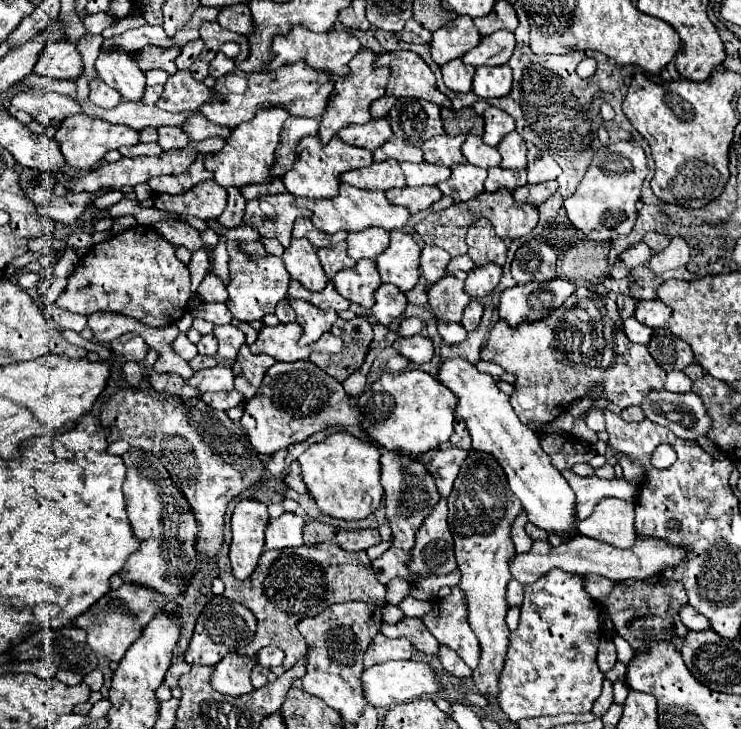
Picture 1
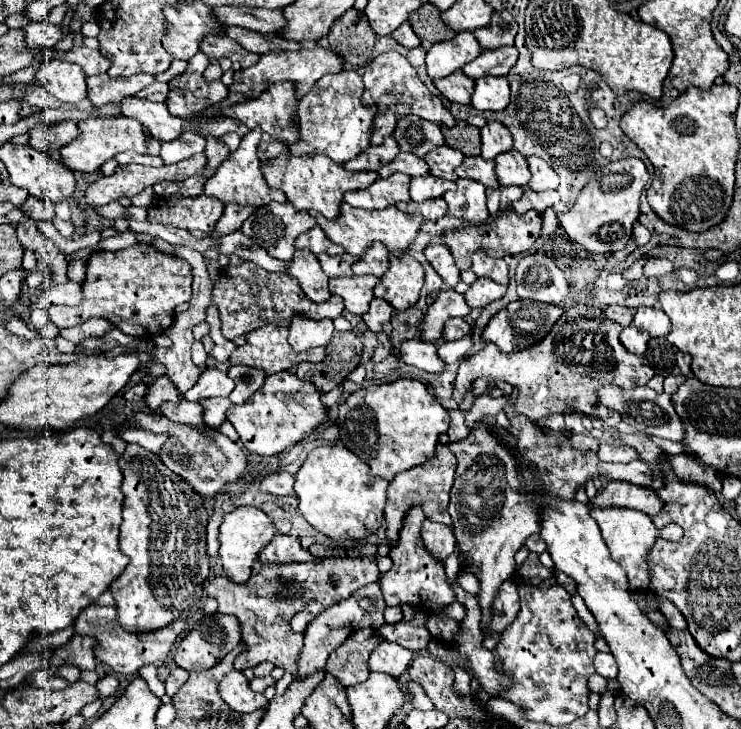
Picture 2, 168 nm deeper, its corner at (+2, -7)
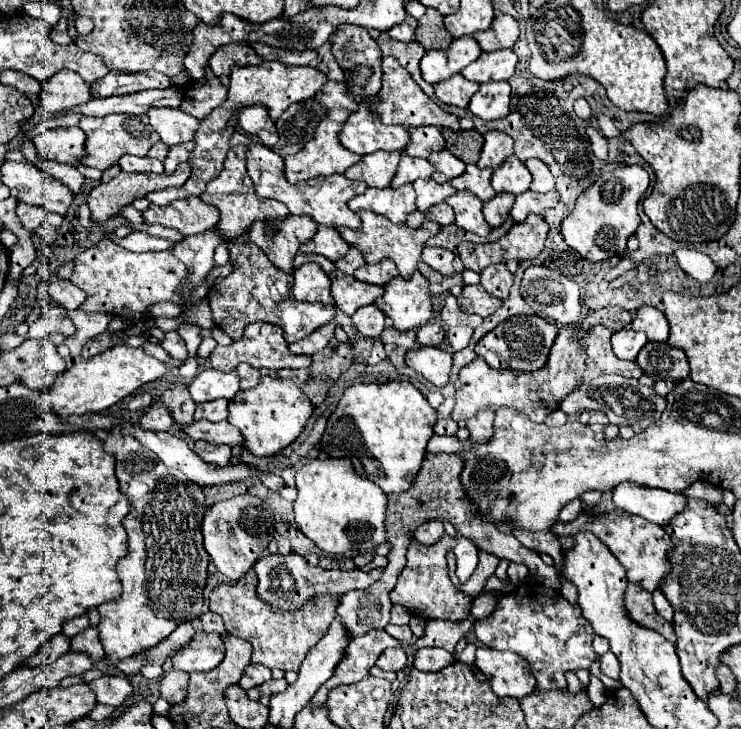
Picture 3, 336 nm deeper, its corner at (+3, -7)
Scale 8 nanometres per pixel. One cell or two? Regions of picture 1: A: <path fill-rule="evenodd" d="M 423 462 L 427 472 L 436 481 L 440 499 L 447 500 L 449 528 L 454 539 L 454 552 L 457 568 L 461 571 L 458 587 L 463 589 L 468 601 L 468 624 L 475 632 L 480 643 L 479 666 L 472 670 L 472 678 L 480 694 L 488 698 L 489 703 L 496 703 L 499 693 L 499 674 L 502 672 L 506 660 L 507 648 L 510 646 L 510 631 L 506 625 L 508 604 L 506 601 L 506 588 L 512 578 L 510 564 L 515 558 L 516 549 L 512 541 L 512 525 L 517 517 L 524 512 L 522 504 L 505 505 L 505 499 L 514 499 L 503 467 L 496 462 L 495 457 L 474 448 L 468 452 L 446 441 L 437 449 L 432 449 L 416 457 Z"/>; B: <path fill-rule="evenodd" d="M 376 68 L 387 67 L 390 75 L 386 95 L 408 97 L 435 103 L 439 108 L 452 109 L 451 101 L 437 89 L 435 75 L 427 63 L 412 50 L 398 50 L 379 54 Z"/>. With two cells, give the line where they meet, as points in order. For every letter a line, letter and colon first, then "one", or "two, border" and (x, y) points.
A: two, border (468, 452), (460, 464), (458, 474), (453, 481), (447, 498)
B: one

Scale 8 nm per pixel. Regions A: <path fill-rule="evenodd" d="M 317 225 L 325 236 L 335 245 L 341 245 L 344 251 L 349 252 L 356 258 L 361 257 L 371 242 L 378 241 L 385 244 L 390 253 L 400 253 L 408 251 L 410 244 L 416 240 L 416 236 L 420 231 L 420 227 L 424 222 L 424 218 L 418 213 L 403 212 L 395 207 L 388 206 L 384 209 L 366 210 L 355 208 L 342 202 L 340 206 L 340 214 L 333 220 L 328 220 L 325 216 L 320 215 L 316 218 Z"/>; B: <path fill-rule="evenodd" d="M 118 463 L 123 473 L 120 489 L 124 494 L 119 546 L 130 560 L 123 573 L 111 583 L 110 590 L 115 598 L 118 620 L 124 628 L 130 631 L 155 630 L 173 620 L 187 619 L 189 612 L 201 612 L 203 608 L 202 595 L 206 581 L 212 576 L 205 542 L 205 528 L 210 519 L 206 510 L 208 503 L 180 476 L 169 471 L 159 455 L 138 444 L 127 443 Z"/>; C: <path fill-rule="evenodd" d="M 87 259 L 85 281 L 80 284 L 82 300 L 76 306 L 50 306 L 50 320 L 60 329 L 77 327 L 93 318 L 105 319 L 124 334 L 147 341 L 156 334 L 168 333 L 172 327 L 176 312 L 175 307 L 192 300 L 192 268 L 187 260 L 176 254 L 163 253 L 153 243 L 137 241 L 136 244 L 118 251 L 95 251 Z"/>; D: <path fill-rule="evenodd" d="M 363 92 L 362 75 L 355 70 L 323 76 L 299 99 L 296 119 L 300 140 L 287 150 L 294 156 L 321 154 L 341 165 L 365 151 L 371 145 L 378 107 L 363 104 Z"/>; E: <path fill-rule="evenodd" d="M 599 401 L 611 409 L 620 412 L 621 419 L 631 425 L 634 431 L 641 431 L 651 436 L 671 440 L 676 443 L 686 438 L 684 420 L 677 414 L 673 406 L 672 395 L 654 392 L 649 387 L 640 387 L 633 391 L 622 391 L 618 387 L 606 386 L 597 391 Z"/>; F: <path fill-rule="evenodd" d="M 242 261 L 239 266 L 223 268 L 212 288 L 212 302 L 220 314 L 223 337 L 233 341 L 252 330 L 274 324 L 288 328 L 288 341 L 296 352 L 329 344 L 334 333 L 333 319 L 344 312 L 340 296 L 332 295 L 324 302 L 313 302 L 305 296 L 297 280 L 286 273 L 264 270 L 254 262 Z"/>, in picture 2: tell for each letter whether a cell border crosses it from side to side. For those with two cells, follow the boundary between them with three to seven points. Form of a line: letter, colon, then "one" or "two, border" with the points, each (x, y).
A: one
B: one
C: one
D: one
E: one
F: two, border (332, 319), (328, 317), (312, 319), (306, 315), (295, 314), (290, 319), (288, 327)

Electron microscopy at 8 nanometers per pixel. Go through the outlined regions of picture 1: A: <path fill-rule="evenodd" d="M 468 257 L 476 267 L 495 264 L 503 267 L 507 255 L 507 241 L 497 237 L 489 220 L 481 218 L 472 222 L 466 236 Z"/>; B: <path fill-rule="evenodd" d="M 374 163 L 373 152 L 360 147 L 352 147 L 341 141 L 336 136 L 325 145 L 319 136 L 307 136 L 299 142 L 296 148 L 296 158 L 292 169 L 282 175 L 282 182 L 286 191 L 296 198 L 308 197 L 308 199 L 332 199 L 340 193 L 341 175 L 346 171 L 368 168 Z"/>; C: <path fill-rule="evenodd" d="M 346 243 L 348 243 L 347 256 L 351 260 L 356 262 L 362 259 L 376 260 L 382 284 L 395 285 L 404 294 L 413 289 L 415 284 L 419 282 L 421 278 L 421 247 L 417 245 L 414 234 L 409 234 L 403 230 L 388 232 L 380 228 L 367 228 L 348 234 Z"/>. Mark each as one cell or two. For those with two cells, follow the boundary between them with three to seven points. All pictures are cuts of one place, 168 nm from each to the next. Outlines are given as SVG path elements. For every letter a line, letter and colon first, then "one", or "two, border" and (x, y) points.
A: one
B: one
C: two, border (390, 232), (387, 245), (376, 259)

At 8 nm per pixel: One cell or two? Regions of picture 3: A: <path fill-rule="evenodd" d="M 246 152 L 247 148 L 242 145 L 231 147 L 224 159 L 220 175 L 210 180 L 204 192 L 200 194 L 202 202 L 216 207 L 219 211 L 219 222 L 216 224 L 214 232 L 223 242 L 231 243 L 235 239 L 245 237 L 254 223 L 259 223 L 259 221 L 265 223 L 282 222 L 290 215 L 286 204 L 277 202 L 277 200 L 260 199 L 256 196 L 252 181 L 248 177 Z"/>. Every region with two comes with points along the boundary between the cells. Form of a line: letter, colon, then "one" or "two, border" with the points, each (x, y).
A: one

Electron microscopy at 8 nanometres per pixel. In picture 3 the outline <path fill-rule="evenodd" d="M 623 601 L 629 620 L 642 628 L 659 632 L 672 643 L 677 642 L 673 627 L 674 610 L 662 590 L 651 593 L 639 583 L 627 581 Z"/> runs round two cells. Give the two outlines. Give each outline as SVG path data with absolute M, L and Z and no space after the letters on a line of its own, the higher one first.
M627 581L623 601L629 620L633 620L633 623L642 628L659 632L660 635L672 643L677 642L673 623L658 615L651 592L644 590L639 583Z
M656 589L656 591L652 593L652 596L653 604L656 611L658 611L658 615L661 616L661 618L664 618L664 620L673 623L674 610L672 605L670 605L670 601L664 596L662 590Z

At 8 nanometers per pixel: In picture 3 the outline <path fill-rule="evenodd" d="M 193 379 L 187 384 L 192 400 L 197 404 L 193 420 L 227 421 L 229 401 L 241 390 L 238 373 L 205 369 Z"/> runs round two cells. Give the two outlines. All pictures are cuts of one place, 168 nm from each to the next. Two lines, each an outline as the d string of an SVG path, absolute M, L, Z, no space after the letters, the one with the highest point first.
M205 369L187 384L195 404L202 404L217 399L232 400L240 392L239 377L235 370L220 372Z
M217 399L209 402L197 404L193 413L193 420L209 420L209 422L227 421L229 401L225 399Z

